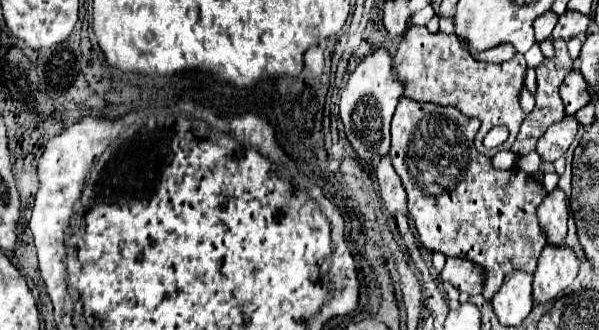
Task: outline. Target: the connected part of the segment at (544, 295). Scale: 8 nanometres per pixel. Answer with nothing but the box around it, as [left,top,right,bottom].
[532,245,578,305]

